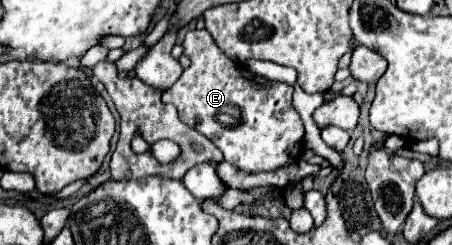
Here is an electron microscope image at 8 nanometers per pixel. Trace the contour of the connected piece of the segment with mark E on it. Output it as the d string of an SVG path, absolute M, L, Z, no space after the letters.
M207 30L187 32L181 46L191 66L163 92L161 100L173 104L187 126L207 136L229 164L247 174L275 172L293 164L303 150L303 122L291 106L293 86L271 82L229 60Z

